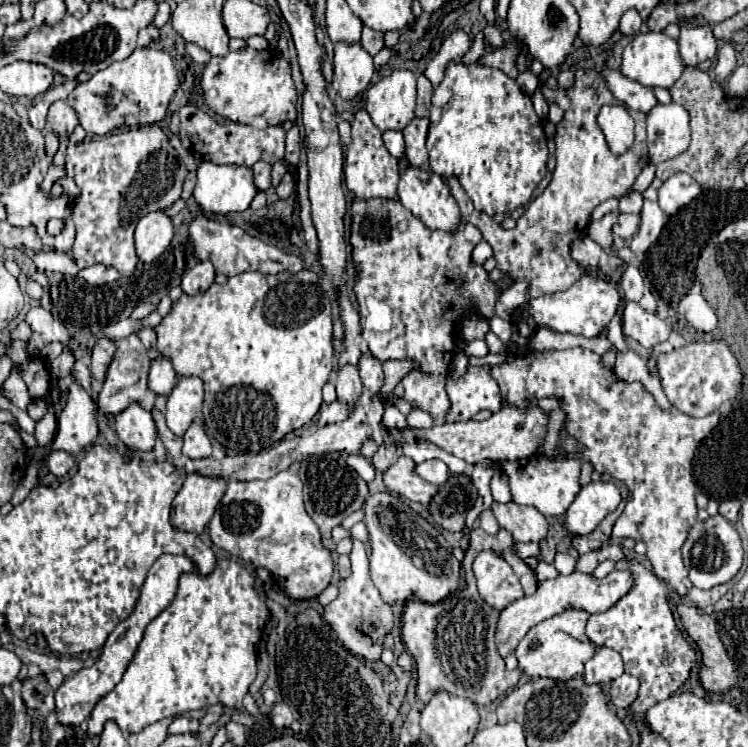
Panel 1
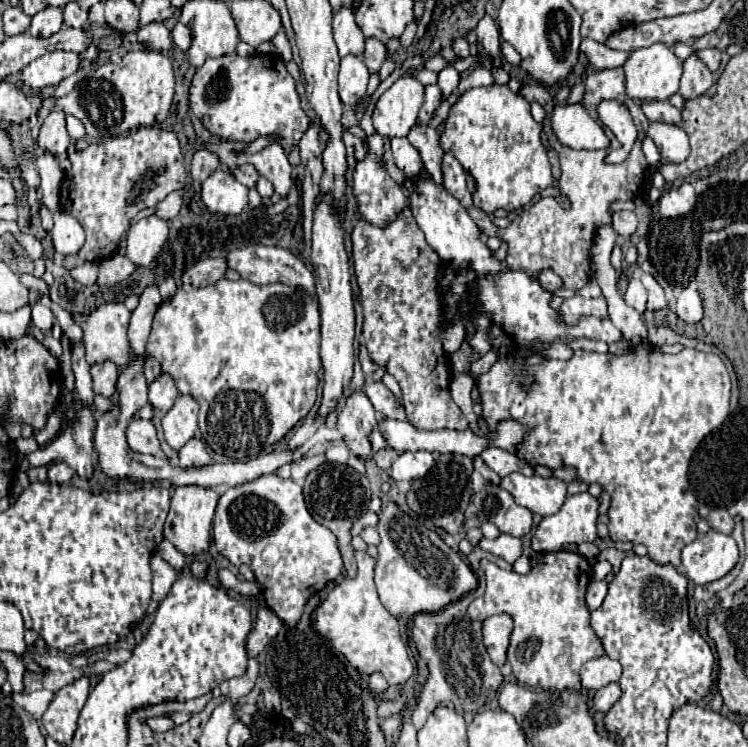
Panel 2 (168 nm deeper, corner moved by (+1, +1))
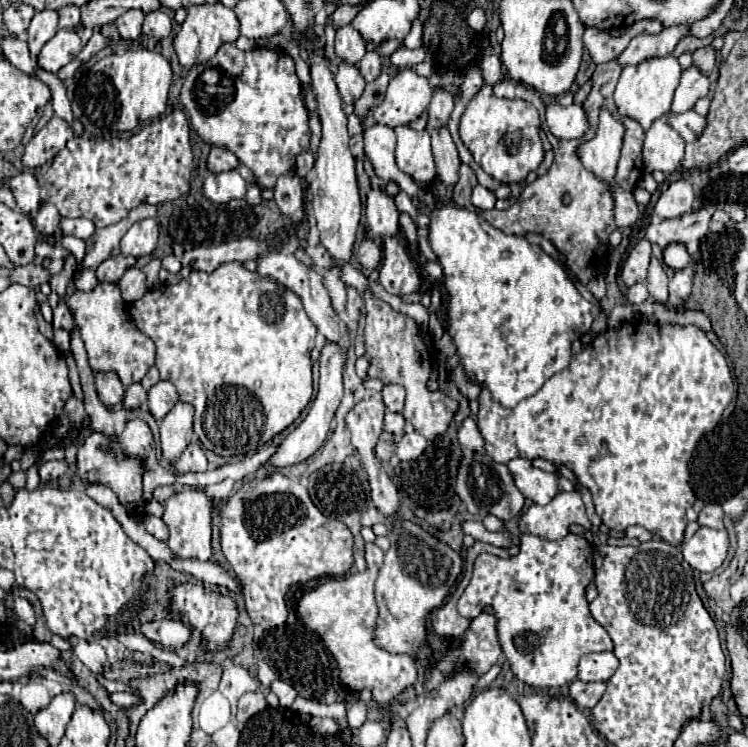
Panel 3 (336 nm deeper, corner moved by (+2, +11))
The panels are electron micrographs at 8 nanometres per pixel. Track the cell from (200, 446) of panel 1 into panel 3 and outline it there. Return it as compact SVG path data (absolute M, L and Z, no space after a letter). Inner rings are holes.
M192 443L186 447L186 453L182 453L182 457L176 461L174 469L176 473L190 473L190 471L206 471L206 455L204 449L198 443Z

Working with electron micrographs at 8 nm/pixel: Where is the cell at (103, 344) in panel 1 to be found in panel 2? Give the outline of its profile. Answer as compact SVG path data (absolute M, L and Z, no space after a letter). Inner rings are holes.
M103 361L91 365L91 377L93 377L93 391L101 393L105 397L111 397L115 391L115 379L117 379L117 365L113 361Z

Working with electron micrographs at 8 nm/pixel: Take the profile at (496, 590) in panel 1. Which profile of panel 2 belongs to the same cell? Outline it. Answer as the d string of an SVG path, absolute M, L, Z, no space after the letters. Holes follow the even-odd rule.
M555 551L537 553L531 561L529 575L503 571L495 563L483 559L481 569L487 577L483 597L469 607L471 619L487 619L495 613L511 613L515 629L507 651L507 661L521 685L541 689L575 689L579 685L579 669L585 661L605 655L599 637L589 625L589 609L585 605L585 587L591 579L591 565L579 553Z

